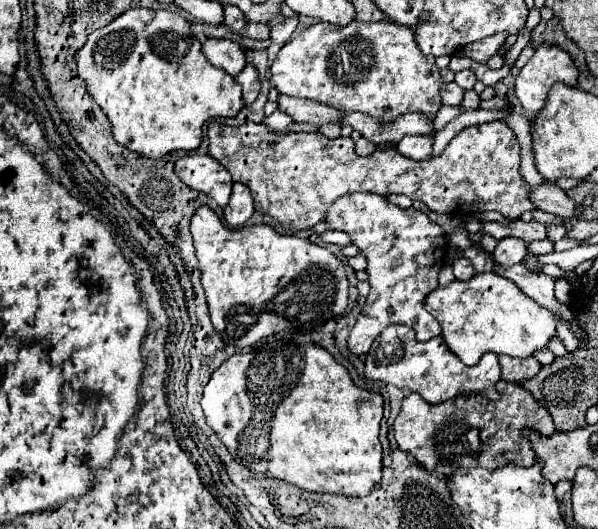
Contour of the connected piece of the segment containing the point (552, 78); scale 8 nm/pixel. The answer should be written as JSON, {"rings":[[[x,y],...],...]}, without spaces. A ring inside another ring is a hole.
{"rings":[[[539,45],[535,49],[535,55],[529,59],[529,63],[519,71],[517,79],[515,79],[515,93],[517,93],[517,99],[521,101],[523,109],[527,111],[529,117],[535,117],[543,107],[545,107],[545,101],[547,101],[547,93],[549,89],[553,87],[553,83],[557,81],[565,81],[565,85],[569,87],[575,87],[577,85],[577,67],[573,65],[573,59],[569,57],[569,53],[565,53],[563,49],[559,47],[553,47],[553,45]]]}

